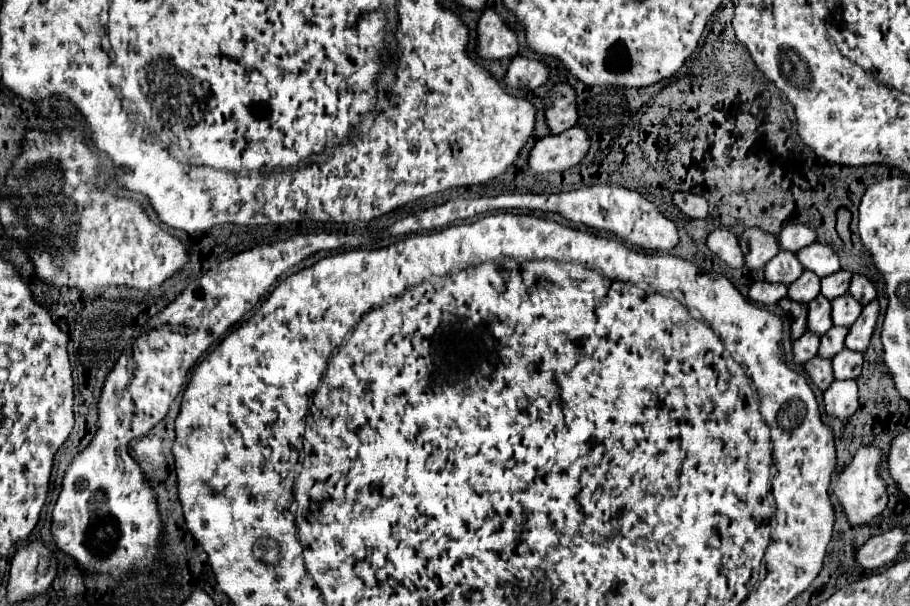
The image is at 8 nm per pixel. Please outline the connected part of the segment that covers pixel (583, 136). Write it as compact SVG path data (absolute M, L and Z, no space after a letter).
M576 124L562 134L548 134L536 142L530 152L528 166L536 174L564 172L576 166L588 152L592 140L588 132Z

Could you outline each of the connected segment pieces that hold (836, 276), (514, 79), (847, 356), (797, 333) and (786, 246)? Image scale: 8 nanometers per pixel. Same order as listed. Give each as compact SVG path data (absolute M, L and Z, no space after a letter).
M840 270L840 272L834 272L830 276L824 276L822 278L822 294L828 300L834 300L834 298L848 292L850 280L852 280L852 272L848 272L848 270Z
M514 56L508 72L506 72L506 82L512 88L526 88L534 90L542 86L548 80L548 66L540 60L534 58L524 58L524 56Z
M848 348L838 352L832 358L836 380L858 378L860 372L862 372L862 362L864 362L864 354L862 352L854 352L854 350L848 350Z
M782 298L778 302L778 306L786 312L786 316L790 318L790 330L792 330L792 340L800 338L806 332L806 314L808 314L808 306L794 302L790 298Z
M786 224L782 228L782 232L778 234L778 240L780 240L782 250L798 252L800 248L816 242L816 232L814 232L814 228L810 228L806 224Z

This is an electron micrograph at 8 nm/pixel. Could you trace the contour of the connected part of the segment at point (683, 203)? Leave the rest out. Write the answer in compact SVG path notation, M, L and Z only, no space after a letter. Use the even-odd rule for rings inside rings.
M676 192L674 204L690 218L706 218L708 216L708 202L706 202L706 198L698 196L698 194Z

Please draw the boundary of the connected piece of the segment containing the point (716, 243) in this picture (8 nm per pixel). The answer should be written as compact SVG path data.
M714 230L708 236L708 248L722 258L726 264L730 264L732 268L742 268L744 266L744 252L740 250L738 244L738 236L732 230Z

